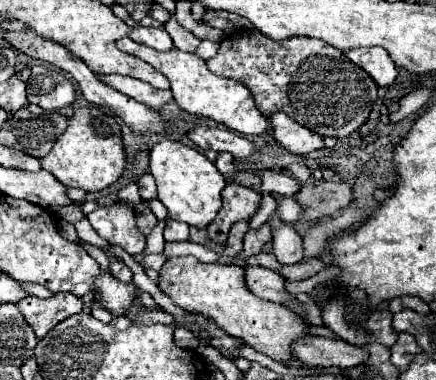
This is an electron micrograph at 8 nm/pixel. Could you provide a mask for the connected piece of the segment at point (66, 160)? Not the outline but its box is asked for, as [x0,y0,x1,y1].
[41,107,125,193]

